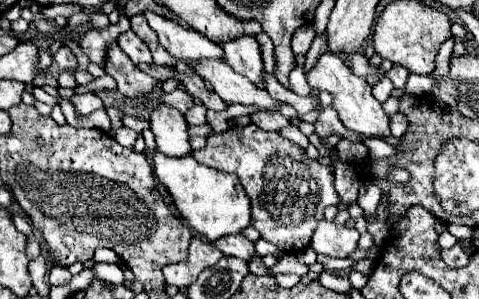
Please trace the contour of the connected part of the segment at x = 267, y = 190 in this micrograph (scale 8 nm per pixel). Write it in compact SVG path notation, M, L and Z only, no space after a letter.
M256 124L234 126L224 134L210 136L206 148L192 152L192 156L214 170L230 172L240 178L242 188L252 200L250 226L254 226L264 240L288 254L308 248L318 218L324 218L324 208L340 204L330 166L310 160L302 146L282 138L278 132L260 130Z

